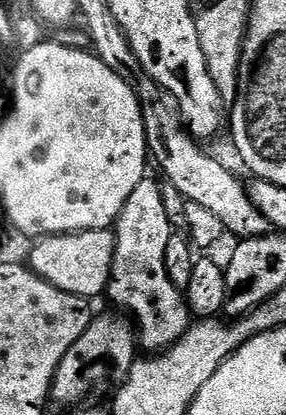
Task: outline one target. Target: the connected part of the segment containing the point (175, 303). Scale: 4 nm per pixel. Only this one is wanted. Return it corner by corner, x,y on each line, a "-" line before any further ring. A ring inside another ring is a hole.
147,178
136,186
128,198
116,225
114,262
110,285
105,290
105,295
110,296
111,302
118,307
115,309
132,318
136,325
137,343
141,347
143,344
150,354
171,348
192,323
192,313
183,291
171,281
164,266
164,253
174,232
164,212
162,187
153,178

